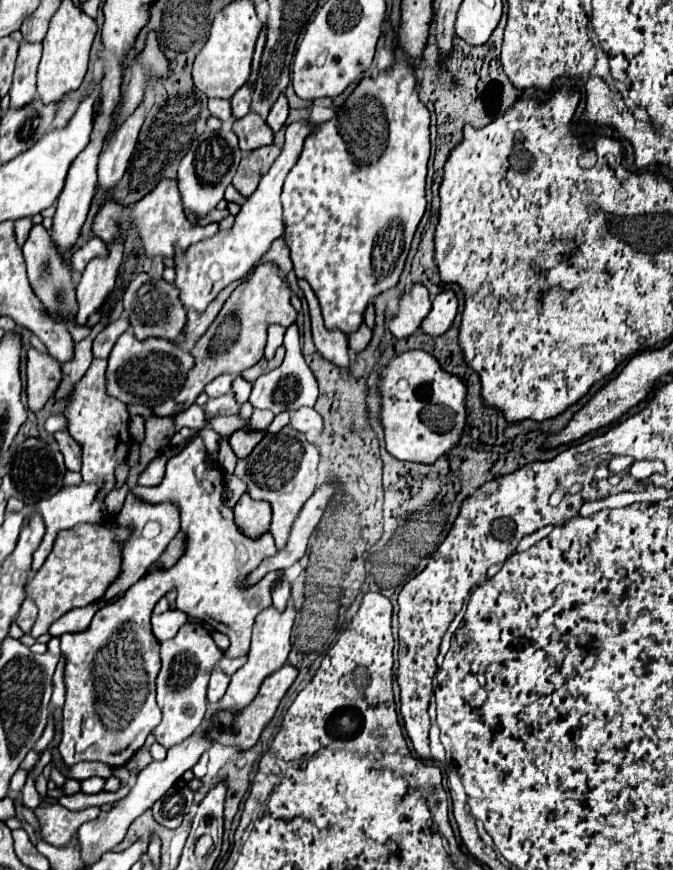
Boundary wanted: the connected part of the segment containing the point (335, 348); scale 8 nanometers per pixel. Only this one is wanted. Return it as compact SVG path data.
M299 280L301 290L305 292L307 304L309 304L309 314L311 314L311 328L313 328L313 342L319 354L323 354L325 360L339 368L349 368L349 340L343 332L339 330L327 330L323 324L319 300L311 286L305 280Z

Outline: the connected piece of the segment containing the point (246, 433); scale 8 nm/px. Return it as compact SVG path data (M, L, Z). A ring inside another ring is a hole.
M243 428L243 430L237 430L229 436L229 446L237 454L237 458L247 458L253 452L253 448L261 442L263 436L265 436L265 430Z

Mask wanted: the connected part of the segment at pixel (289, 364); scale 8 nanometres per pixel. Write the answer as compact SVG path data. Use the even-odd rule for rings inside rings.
M291 324L287 328L283 346L287 348L283 364L279 368L275 368L273 372L259 376L253 382L253 392L249 396L249 402L255 408L267 408L267 410L273 410L275 414L281 414L285 410L297 410L301 406L315 406L317 396L319 396L317 380L315 380L311 368L305 364L305 358L301 354L301 342L299 342L299 328L297 328L297 324Z

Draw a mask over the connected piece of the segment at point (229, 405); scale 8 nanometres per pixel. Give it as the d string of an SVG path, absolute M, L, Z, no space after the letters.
M229 392L227 396L219 396L219 398L209 398L205 404L205 416L229 416L229 414L237 414L241 410L241 404L235 400L235 394Z

